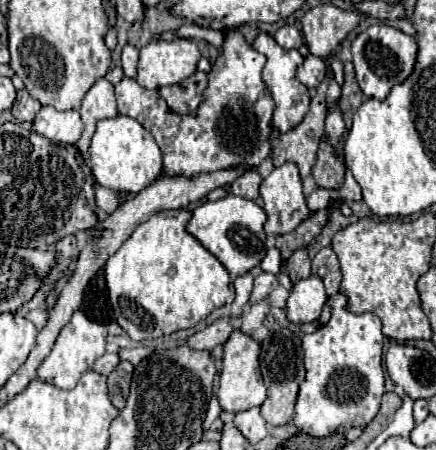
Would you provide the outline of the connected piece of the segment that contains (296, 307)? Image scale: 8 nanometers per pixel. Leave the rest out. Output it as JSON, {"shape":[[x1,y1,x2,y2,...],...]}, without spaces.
{"shape":[[310,276,306,280,300,280,290,290,290,298,286,306,288,320,294,324,314,322,318,320,324,302,326,302,326,292,320,278]]}

